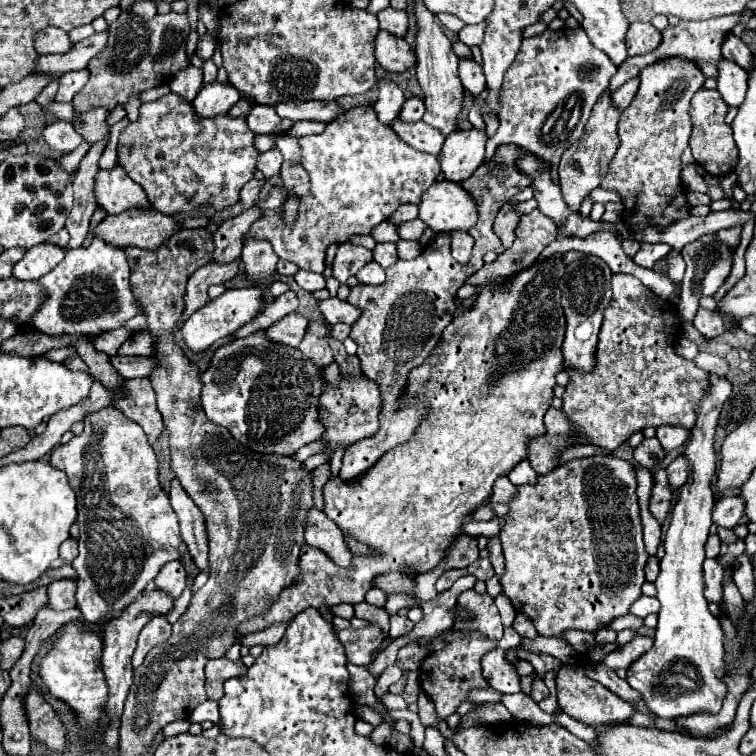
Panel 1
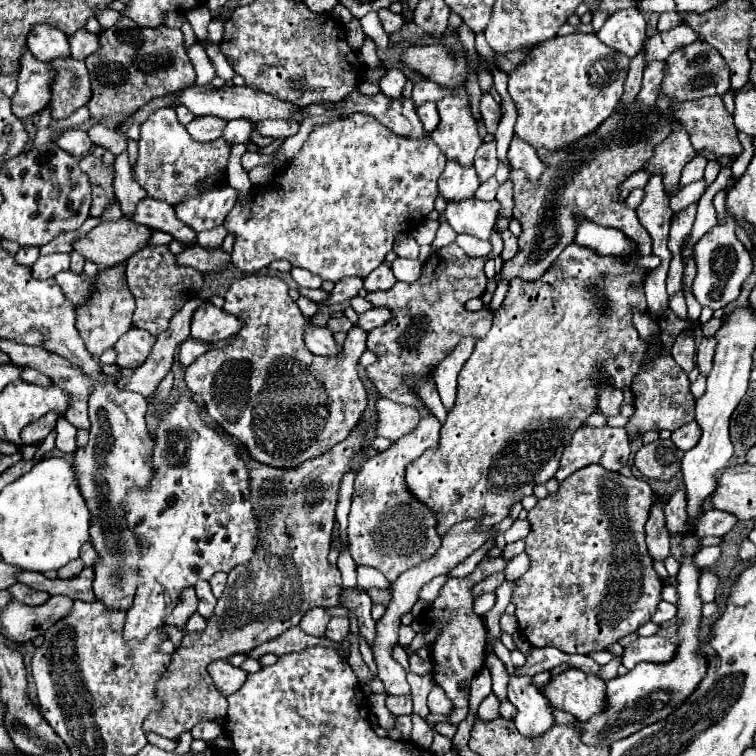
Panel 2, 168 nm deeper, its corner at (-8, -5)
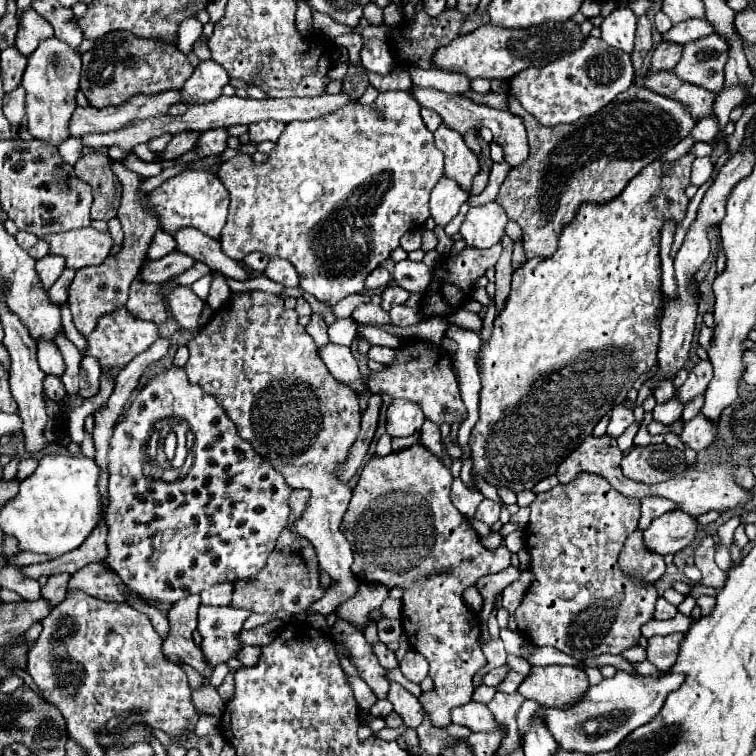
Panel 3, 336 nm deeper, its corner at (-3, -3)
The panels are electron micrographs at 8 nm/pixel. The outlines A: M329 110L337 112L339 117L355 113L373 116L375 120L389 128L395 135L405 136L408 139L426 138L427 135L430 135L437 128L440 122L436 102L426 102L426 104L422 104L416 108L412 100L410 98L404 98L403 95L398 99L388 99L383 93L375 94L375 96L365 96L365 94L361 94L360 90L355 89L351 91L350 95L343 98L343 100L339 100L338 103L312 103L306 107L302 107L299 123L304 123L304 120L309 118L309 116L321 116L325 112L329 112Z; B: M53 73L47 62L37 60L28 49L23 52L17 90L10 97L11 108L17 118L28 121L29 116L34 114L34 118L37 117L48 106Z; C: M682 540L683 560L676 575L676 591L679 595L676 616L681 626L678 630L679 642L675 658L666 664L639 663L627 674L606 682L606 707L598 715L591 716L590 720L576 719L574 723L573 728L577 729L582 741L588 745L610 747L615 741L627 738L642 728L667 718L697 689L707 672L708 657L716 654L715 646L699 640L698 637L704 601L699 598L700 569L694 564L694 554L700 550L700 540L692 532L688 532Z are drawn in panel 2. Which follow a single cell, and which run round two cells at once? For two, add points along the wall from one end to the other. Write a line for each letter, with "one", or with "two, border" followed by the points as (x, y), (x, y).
A: two, border (416, 108), (418, 120), (428, 134)
B: one
C: one

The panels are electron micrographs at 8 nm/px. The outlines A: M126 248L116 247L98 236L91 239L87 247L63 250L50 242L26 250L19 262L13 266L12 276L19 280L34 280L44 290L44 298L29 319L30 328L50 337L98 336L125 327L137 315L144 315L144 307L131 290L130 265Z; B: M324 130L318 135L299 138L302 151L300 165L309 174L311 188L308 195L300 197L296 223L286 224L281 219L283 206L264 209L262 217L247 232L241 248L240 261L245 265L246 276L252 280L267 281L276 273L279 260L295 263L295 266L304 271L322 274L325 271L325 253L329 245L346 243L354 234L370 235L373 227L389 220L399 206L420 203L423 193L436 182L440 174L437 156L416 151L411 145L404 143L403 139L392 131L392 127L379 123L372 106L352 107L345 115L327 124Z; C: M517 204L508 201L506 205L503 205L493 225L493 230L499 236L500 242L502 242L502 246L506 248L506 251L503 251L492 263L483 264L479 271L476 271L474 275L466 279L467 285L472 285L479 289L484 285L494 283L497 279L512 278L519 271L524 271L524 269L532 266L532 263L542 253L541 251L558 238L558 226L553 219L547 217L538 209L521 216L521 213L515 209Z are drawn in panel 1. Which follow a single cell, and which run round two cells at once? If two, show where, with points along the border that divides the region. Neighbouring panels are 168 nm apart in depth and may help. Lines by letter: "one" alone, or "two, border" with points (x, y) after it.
A: two, border (65, 250), (64, 256), (53, 268), (34, 280)
B: two, border (246, 238), (264, 238), (271, 245), (279, 259)
C: two, border (522, 216), (515, 227), (515, 238), (510, 246), (506, 248)

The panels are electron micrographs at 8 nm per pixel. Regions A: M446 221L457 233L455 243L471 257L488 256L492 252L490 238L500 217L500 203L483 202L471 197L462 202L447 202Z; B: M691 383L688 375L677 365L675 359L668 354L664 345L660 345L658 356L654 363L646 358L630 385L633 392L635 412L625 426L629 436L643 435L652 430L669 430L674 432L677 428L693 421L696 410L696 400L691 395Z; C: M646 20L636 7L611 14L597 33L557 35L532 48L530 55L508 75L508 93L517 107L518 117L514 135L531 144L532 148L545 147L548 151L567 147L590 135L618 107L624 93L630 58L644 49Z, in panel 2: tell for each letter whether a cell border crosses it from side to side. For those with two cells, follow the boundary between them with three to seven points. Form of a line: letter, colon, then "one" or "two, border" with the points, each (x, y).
A: two, border (457, 235), (459, 233), (467, 233), (481, 240), (489, 241)
B: one
C: two, border (596, 33), (604, 43), (618, 49), (629, 58)

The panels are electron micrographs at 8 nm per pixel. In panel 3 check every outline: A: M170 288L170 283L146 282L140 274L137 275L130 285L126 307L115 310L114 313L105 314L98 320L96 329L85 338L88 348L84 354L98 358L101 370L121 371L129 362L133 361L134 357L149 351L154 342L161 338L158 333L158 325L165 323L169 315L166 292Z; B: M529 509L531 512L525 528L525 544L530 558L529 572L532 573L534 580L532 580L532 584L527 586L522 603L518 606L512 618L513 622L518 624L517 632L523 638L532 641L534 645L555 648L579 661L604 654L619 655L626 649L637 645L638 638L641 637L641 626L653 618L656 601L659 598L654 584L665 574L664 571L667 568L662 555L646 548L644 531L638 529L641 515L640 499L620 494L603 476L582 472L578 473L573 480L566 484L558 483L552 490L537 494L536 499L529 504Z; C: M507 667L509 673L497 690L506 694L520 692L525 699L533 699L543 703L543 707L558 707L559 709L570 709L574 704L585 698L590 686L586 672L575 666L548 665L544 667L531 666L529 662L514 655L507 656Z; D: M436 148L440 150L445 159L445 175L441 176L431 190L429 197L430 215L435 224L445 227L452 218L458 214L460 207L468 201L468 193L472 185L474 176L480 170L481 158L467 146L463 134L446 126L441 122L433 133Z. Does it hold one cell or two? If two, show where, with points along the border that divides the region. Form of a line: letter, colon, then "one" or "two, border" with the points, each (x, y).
A: two, border (126, 307), (132, 317), (153, 321), (157, 325)
B: two, border (637, 529), (623, 542), (618, 562), (625, 571), (633, 573), (653, 585)
C: two, border (533, 667), (529, 676), (517, 688), (518, 690)
D: two, border (444, 175), (451, 177), (467, 192)

